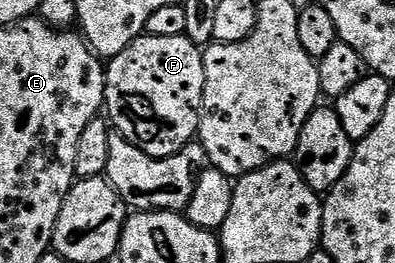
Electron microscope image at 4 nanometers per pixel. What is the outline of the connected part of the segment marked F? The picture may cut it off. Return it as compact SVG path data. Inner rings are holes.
M143 34L107 64L104 73L104 107L111 126L150 157L165 159L197 138L200 112L204 110L204 57L187 35L154 37Z

